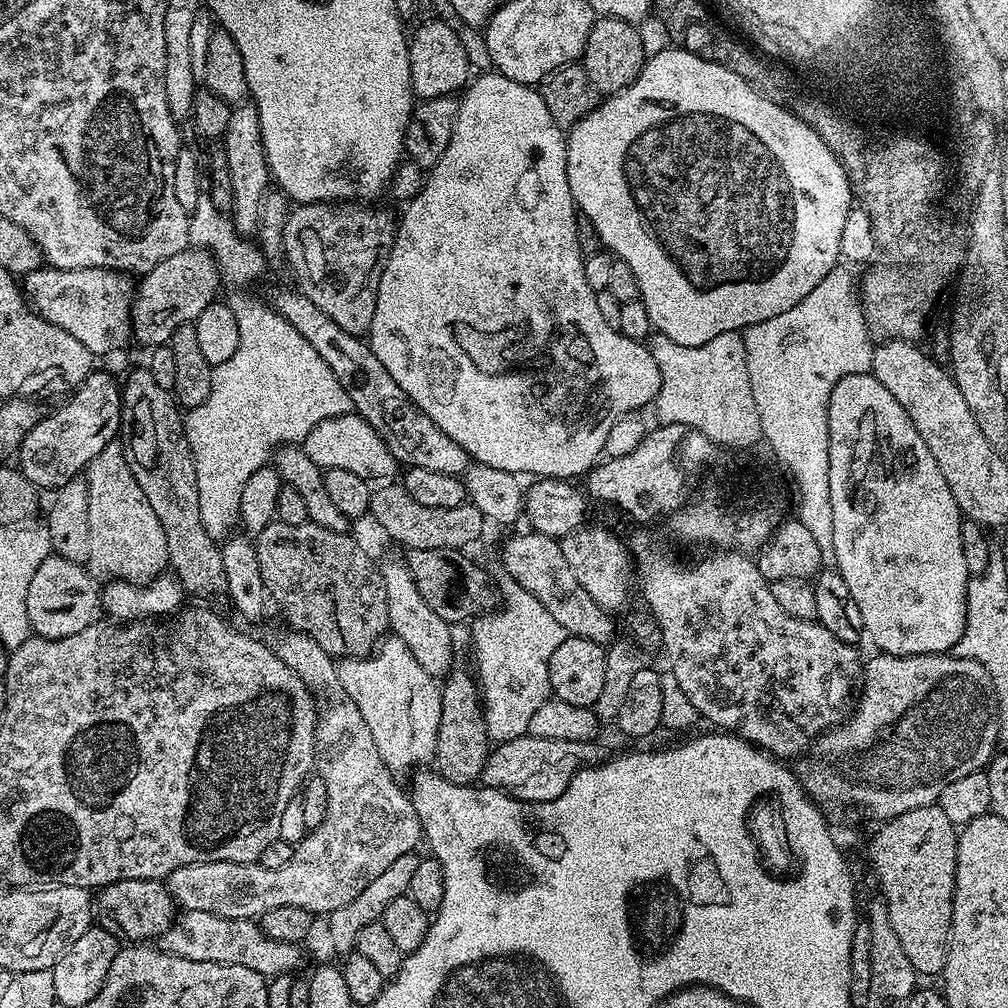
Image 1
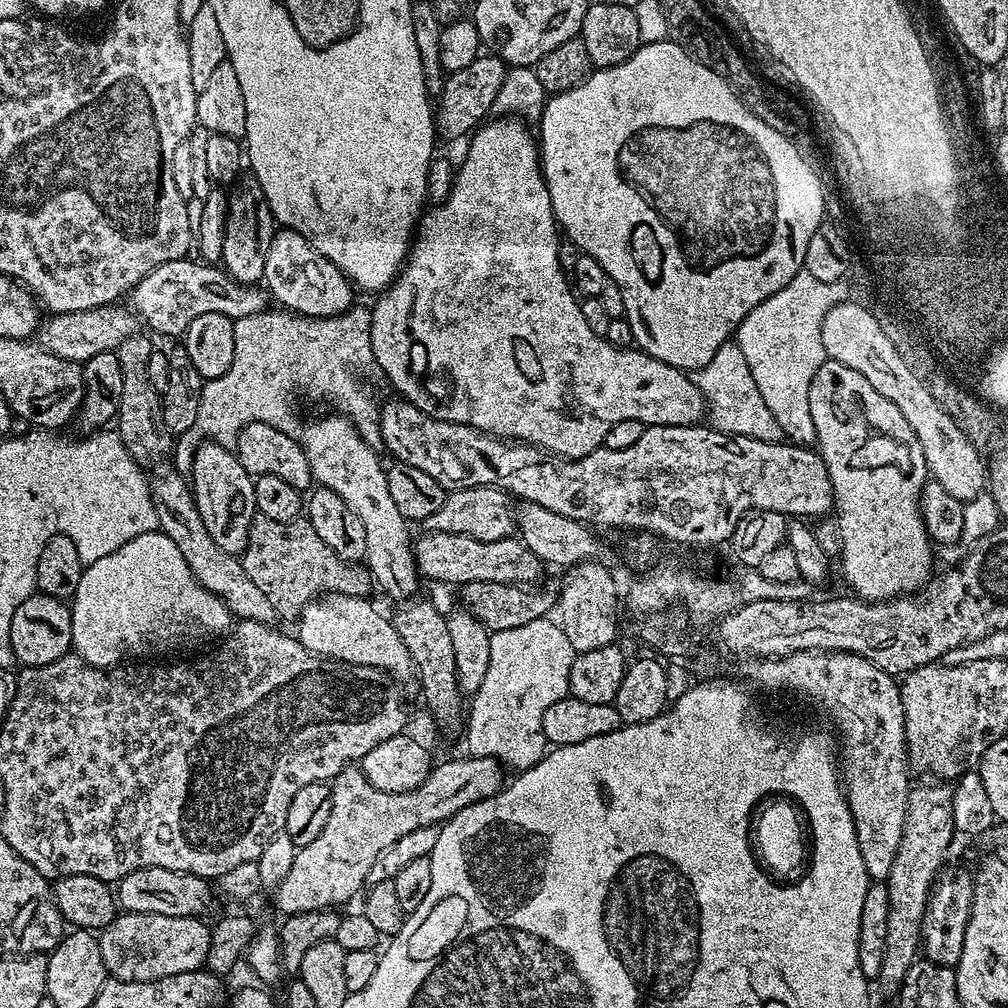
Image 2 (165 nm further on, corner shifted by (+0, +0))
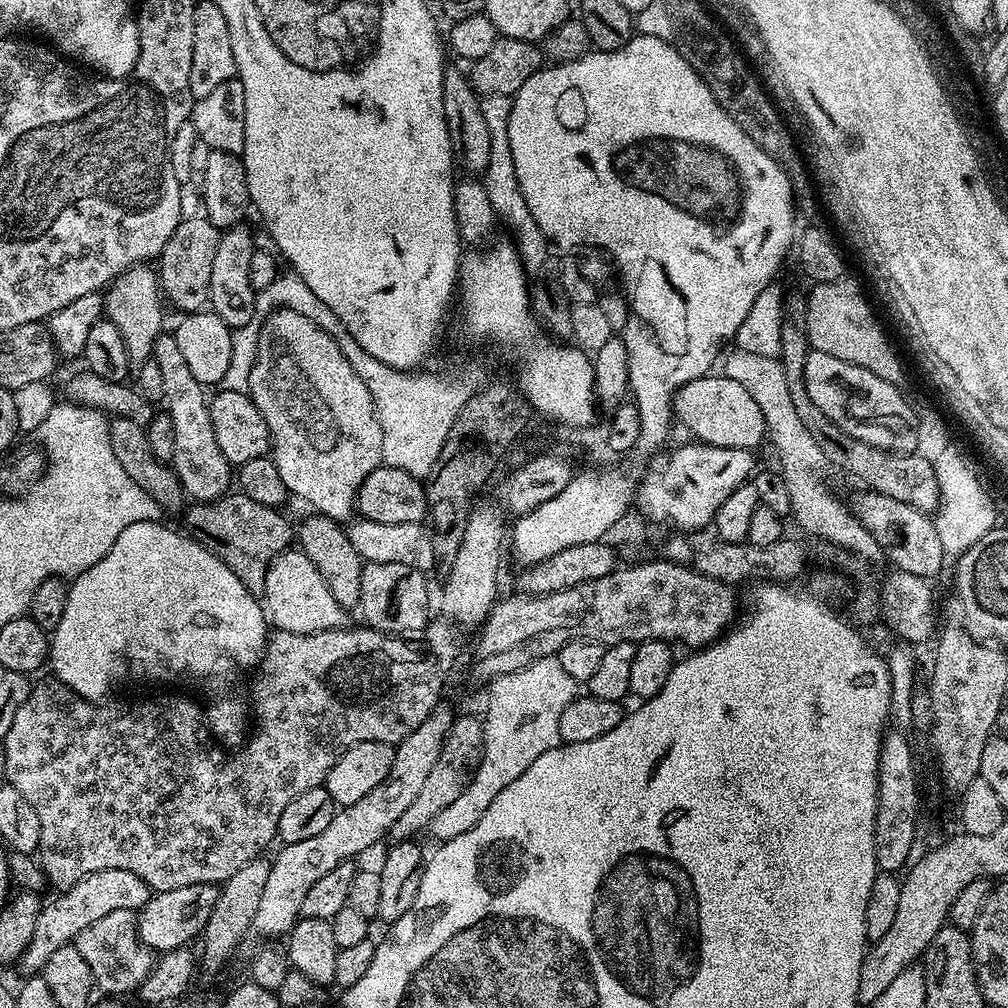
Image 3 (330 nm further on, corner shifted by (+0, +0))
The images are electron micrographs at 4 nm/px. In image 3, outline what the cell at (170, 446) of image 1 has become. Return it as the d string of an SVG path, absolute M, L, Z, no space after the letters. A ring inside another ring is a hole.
M148 264L128 268L108 285L103 297L106 319L118 326L118 334L122 334L122 342L126 342L129 365L139 366L151 360L156 339L165 331L165 305L162 303L157 269Z

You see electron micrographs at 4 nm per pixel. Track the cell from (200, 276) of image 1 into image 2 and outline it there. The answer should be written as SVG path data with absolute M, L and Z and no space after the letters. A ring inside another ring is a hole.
M123 303L107 304L94 310L74 310L49 315L34 333L35 343L50 354L66 358L70 362L83 365L85 360L94 358L94 354L115 352L126 338L137 335L138 317L131 307Z

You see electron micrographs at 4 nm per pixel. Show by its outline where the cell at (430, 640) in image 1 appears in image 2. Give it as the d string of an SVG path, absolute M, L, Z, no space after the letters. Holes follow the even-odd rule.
M339 414L324 416L321 420L316 420L313 424L308 424L304 428L302 443L304 453L310 462L312 479L319 487L334 490L354 514L362 521L362 527L366 530L366 554L364 560L366 567L376 580L380 583L380 588L384 592L389 592L396 599L396 602L403 602L417 595L416 587L422 584L422 577L416 569L416 554L414 551L414 536L408 533L409 521L402 518L402 513L398 506L390 499L390 486L388 485L388 474L385 465L380 465L377 449L366 446L358 434L358 430L348 420L348 417Z

